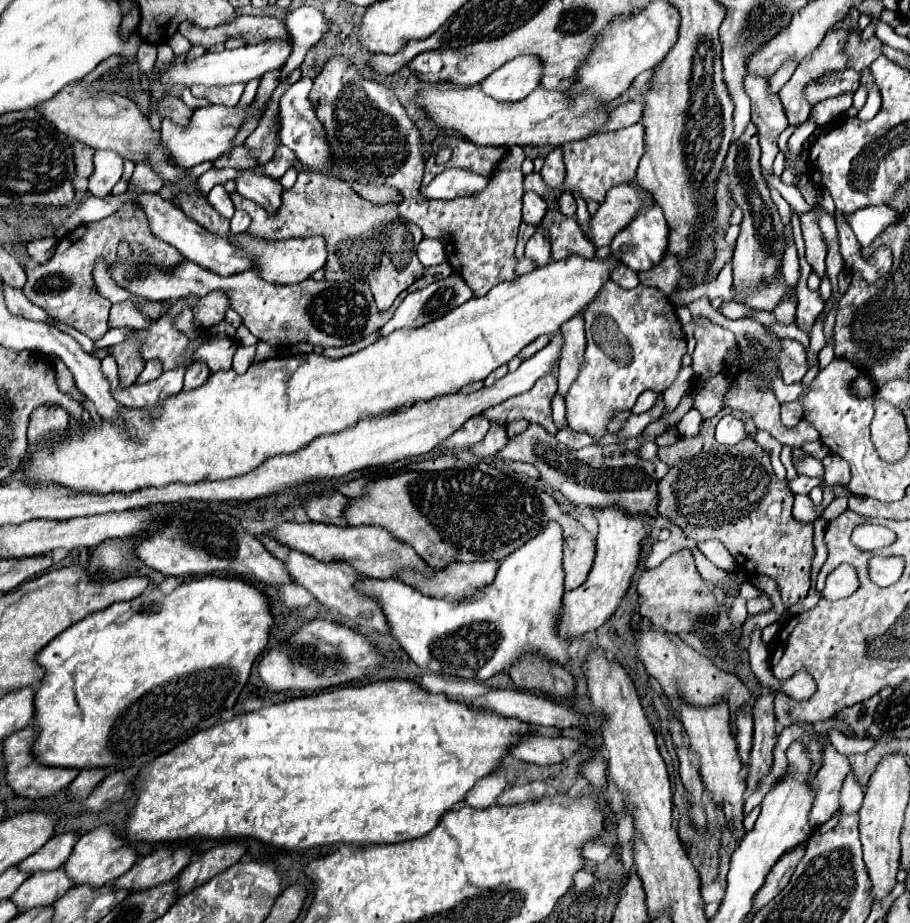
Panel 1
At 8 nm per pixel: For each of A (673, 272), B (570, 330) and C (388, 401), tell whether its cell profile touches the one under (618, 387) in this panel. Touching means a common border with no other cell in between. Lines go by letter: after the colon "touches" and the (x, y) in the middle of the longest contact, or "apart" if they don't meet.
A: touches (656, 288)
B: touches (584, 354)
C: touches (594, 297)

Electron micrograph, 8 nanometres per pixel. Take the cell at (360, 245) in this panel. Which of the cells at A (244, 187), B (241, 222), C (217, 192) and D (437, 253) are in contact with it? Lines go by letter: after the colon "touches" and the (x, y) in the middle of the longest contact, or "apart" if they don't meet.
A: touches (259, 204)
B: touches (248, 214)
C: touches (232, 202)
D: touches (417, 256)

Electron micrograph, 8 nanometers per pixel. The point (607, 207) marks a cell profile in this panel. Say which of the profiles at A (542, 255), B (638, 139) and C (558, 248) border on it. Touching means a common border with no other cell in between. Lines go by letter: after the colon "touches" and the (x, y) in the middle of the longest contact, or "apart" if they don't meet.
A: apart
B: touches (615, 186)
C: touches (590, 240)

